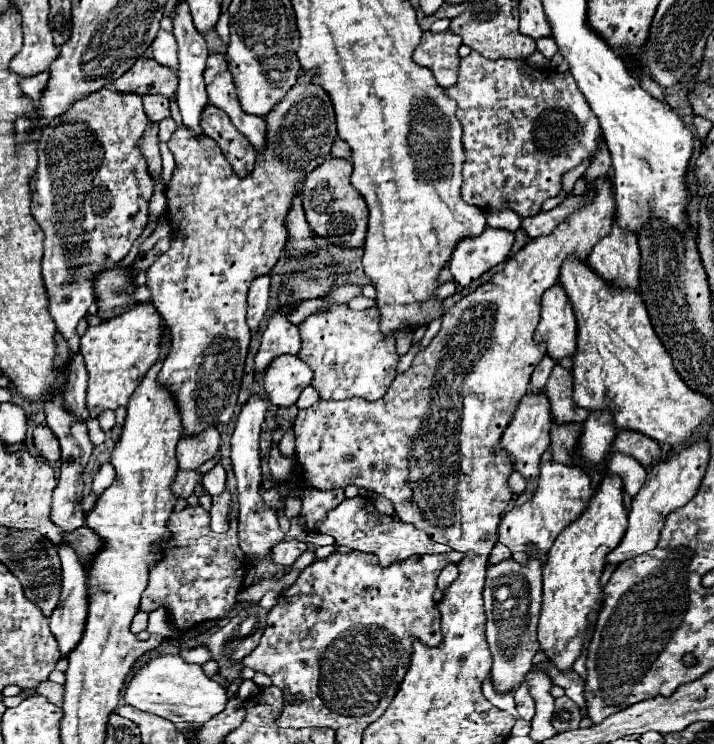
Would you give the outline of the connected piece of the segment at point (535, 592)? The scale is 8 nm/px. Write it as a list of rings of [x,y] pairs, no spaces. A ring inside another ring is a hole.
[[[514,559],[488,565],[486,571],[486,585],[484,585],[484,609],[486,609],[486,641],[490,645],[492,653],[492,683],[496,693],[506,695],[520,687],[526,673],[532,669],[532,657],[538,653],[538,641],[536,641],[536,625],[540,615],[540,603],[542,603],[542,563],[532,559],[528,565],[520,565]]]

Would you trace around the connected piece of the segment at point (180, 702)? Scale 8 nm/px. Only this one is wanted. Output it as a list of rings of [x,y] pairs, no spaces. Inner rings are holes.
[[[158,655],[150,659],[144,667],[134,671],[130,683],[124,689],[124,701],[172,723],[184,721],[192,725],[204,725],[226,707],[228,695],[224,687],[206,677],[200,665],[186,663],[180,655]]]

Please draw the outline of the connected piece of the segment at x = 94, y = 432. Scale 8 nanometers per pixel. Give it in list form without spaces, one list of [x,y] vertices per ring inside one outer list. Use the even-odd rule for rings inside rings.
[[[89,418],[87,421],[88,426],[88,435],[93,443],[94,446],[102,444],[105,439],[105,433],[101,429],[99,425],[99,421],[97,418]]]

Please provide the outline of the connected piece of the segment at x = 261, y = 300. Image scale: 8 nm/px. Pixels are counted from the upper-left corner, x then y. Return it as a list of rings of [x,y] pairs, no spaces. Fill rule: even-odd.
[[[268,275],[256,277],[256,281],[250,285],[246,321],[248,321],[248,325],[252,329],[258,327],[258,323],[262,321],[262,317],[264,317],[264,313],[268,309],[268,289],[270,289],[270,277]]]

